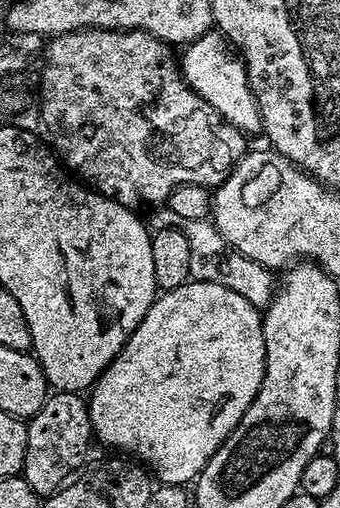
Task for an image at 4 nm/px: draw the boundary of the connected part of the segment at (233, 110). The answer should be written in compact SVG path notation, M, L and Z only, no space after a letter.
M217 29L204 33L195 43L189 44L180 55L180 70L183 79L208 105L216 109L226 122L243 133L262 131L262 114L256 97L250 88L246 65L229 39Z

